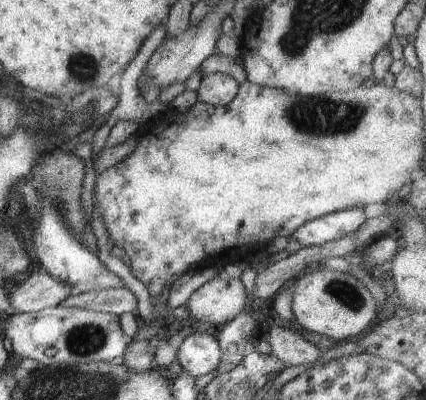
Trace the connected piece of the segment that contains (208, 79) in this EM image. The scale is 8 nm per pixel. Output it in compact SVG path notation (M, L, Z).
M212 73L201 78L200 87L195 91L201 103L225 106L238 94L239 82L228 75Z

